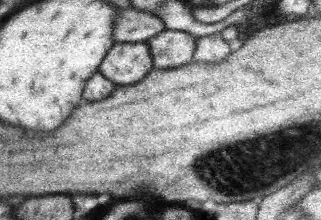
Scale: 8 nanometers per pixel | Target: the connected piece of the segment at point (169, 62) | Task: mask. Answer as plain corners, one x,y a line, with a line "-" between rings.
165,29
150,37
145,43
149,48
153,68
162,70
186,66
193,60
196,39
186,32

